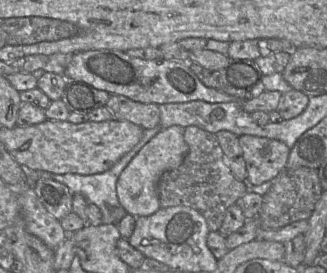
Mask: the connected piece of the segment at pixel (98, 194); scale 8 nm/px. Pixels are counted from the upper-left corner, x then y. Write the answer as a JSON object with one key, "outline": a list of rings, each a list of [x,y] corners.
{"outline":[[[161,124],[152,129],[144,129],[140,141],[105,172],[79,175],[26,170],[26,177],[31,184],[39,178],[51,178],[64,184],[72,194],[83,195],[88,203],[93,203],[100,209],[102,224],[115,224],[115,217],[110,213],[110,207],[120,206],[116,191],[117,180],[134,156],[162,129]]]}

